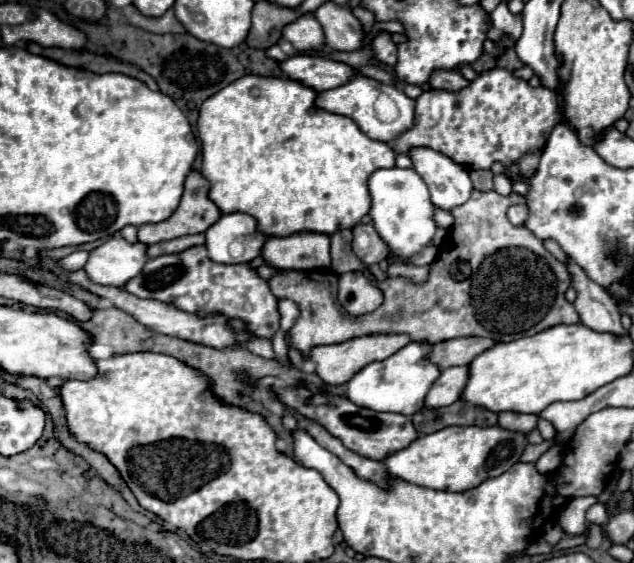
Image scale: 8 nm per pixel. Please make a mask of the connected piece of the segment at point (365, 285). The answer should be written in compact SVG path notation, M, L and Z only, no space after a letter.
M346 272L338 280L338 302L350 316L374 312L382 304L382 292L374 288L362 272Z

